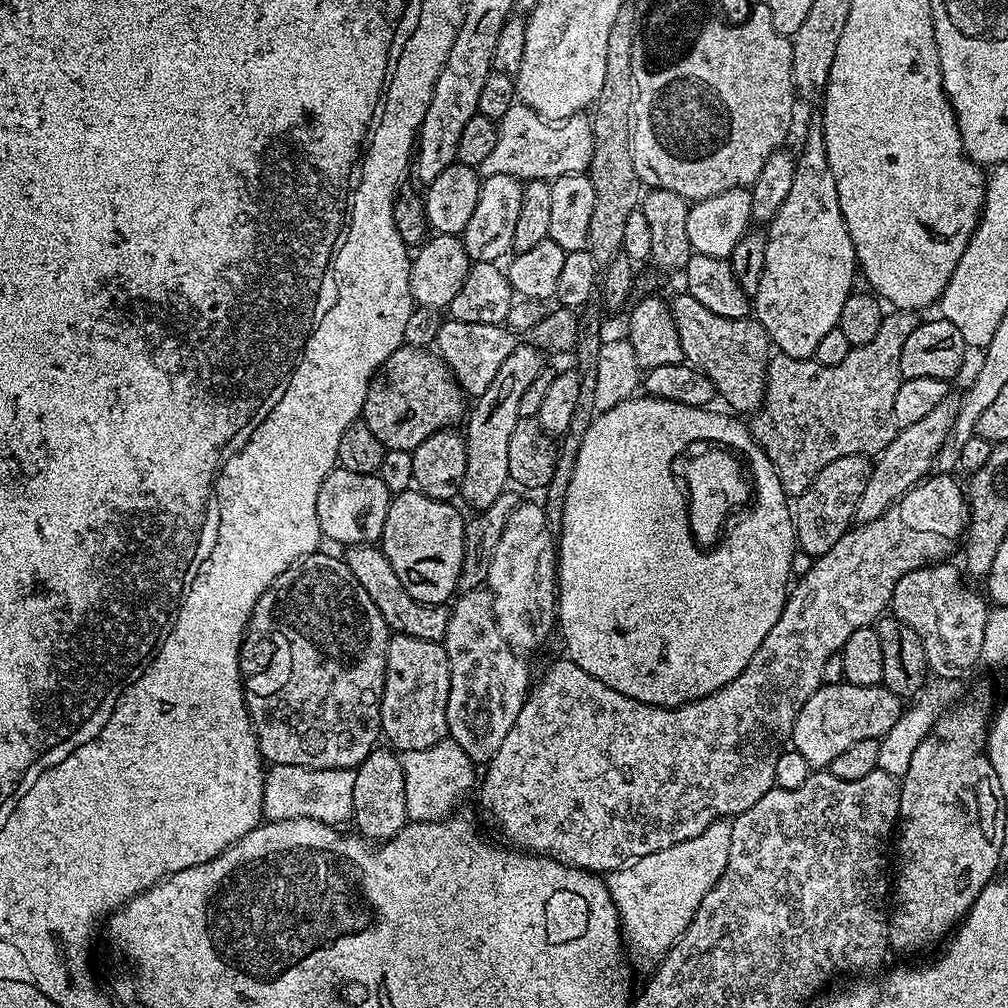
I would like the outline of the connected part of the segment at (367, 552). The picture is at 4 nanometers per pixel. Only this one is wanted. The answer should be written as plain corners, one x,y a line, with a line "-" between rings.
353,544
343,549
342,559
350,574
358,578
358,586
362,586
366,594
370,594
370,602
378,606
378,614
382,614
393,633
410,638
443,641
446,626
450,622
449,605
423,604
410,598
410,594
406,594
406,586
398,582
398,574
394,574
394,566
390,566
383,548
376,544

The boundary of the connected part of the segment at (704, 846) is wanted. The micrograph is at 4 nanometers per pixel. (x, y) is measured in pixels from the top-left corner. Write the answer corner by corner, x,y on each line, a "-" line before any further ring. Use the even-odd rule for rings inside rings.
721,818
706,826
702,834
686,838
686,842
666,846
666,850
646,854
607,873
610,898
620,915
622,936
629,953
632,951
640,960
659,962
678,938
682,938
698,906
702,906
702,898
710,894
718,878
722,878
722,870
726,870
731,833
732,820

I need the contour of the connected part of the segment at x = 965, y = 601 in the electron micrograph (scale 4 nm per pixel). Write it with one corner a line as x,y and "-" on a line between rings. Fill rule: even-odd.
952,562
929,564
898,578
890,605
891,615
906,622
922,638
931,675
944,680
960,680
976,663
981,663
990,611
981,593
980,597
964,589
965,577
957,565
956,568

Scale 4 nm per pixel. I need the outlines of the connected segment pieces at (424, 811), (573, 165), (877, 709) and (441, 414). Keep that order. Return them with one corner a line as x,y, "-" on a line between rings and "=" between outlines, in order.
451,738
442,739
426,750
405,752
401,760
406,780
407,814
414,822
444,819
453,811
452,803
476,782
475,765
=
514,102
496,124
494,150
482,158
478,166
481,177
510,174
521,182
529,180
557,180
560,176
587,173
592,154
592,121
587,115
577,114
568,120
545,120
533,108
=
847,682
821,684
817,692
810,694
810,698
806,698
802,710
796,715
790,744
794,751
805,759
809,769
824,770
830,762
834,762
834,758
838,758
838,754
842,754
842,750
854,746
854,742
862,742
862,738
879,740
890,730
890,726
894,726
894,722
898,722
901,711
901,697
892,693
889,688
883,686
867,688
866,686
854,686
=
402,346
394,350
394,354
390,354
388,361
372,377
364,403
362,423
372,431
374,438
378,438
378,442
384,444
385,449
411,452
423,440
430,438
430,434
455,425
455,420
460,415
460,419
465,415
464,400
466,401
465,393
460,391
460,385
452,376
452,371
444,365
435,351

